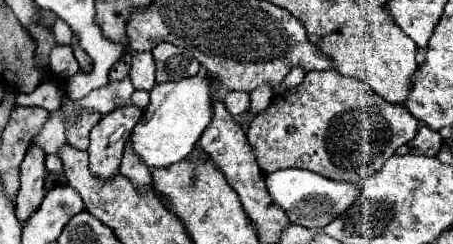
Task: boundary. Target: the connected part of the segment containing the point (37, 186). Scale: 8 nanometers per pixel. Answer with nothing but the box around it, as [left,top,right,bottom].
[16,147,46,221]

